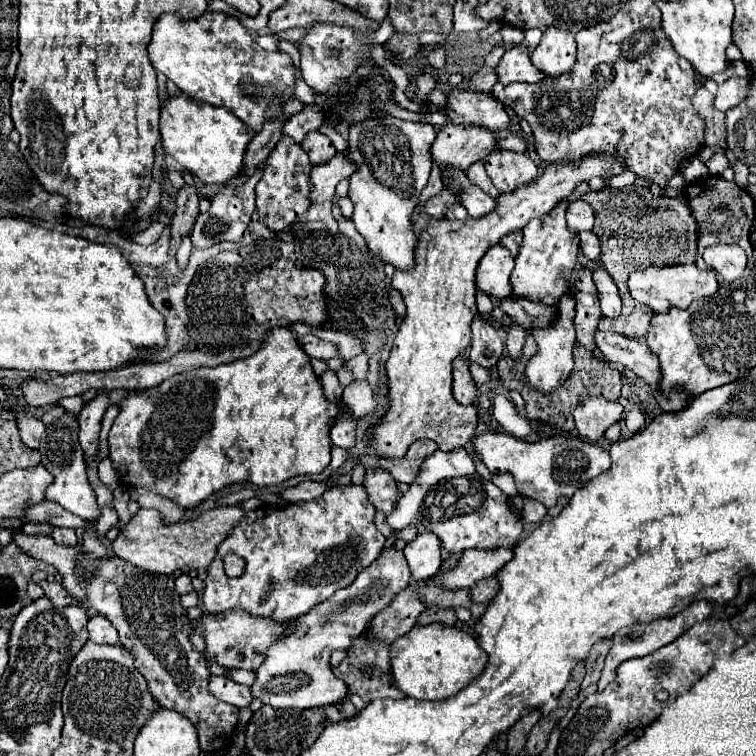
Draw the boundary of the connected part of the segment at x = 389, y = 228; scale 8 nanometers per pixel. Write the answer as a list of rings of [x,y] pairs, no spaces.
[[[392,116],[368,118],[348,130],[346,156],[356,164],[350,176],[348,198],[354,202],[352,222],[366,240],[370,254],[400,270],[414,268],[416,236],[410,216],[430,174],[430,144],[436,130],[426,122],[408,122]]]

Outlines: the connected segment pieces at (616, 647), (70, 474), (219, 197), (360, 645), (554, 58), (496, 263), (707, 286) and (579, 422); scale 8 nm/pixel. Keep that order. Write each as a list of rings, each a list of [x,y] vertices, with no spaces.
[[[696,600],[694,604],[690,604],[690,608],[686,608],[686,610],[680,612],[678,616],[672,616],[672,618],[670,618],[672,622],[668,622],[666,618],[662,618],[662,620],[652,620],[652,622],[648,622],[648,624],[634,624],[634,626],[630,626],[630,628],[622,628],[620,632],[616,632],[616,634],[614,634],[614,644],[612,644],[608,656],[606,656],[606,662],[604,662],[604,670],[602,670],[602,678],[600,678],[600,682],[598,682],[598,690],[602,690],[604,684],[610,684],[610,682],[614,680],[616,668],[618,668],[624,660],[630,660],[630,658],[634,658],[636,654],[652,654],[654,650],[658,650],[658,648],[670,644],[672,640],[676,640],[676,638],[678,638],[682,632],[686,632],[692,624],[706,620],[711,614],[711,604],[708,604],[706,600]]]
[[[62,414],[56,418],[52,424],[46,426],[46,432],[40,438],[40,454],[42,454],[42,464],[56,476],[54,482],[46,488],[46,498],[50,502],[58,502],[62,508],[70,510],[72,514],[80,518],[96,518],[100,516],[100,506],[96,504],[96,494],[88,482],[86,476],[86,464],[82,460],[82,448],[78,444],[78,422],[70,414]]]
[[[264,164],[260,166],[260,168],[256,168],[256,172],[244,182],[244,184],[240,184],[240,186],[222,186],[214,196],[212,196],[212,200],[210,200],[210,208],[208,208],[208,212],[204,212],[204,214],[200,214],[198,216],[198,220],[196,220],[196,224],[194,224],[194,228],[192,228],[192,244],[194,244],[194,248],[206,248],[206,246],[214,246],[214,244],[218,244],[218,242],[224,242],[224,240],[232,240],[232,242],[238,242],[240,238],[242,238],[242,234],[244,234],[244,230],[248,228],[248,224],[250,224],[250,220],[252,220],[252,214],[254,214],[254,188],[256,188],[256,184],[258,184],[258,180],[260,180],[260,176],[262,176],[262,168],[264,168]]]
[[[364,634],[354,638],[352,646],[346,650],[346,658],[340,666],[332,666],[332,672],[346,682],[350,694],[358,694],[362,700],[378,700],[378,698],[404,698],[404,694],[394,686],[394,676],[390,668],[390,644],[382,640],[372,640]]]
[[[548,28],[530,58],[532,64],[536,64],[536,68],[540,68],[546,76],[560,76],[570,72],[576,62],[574,36],[558,28]]]
[[[496,244],[492,246],[480,260],[478,272],[476,272],[476,286],[478,290],[486,292],[488,296],[500,300],[510,296],[512,284],[510,284],[510,274],[514,270],[514,258],[510,252]]]
[[[678,264],[678,266],[666,266],[666,268],[646,268],[644,272],[630,274],[628,288],[634,300],[650,306],[654,312],[668,312],[668,308],[688,308],[690,302],[712,296],[718,290],[716,272],[712,270],[700,270],[696,264]]]
[[[586,394],[582,396],[578,408],[572,412],[576,430],[584,440],[596,442],[604,436],[606,428],[616,424],[622,414],[622,406],[618,402],[610,402],[604,396]]]

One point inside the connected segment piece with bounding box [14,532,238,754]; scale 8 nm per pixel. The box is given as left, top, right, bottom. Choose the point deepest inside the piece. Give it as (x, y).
(145, 607)

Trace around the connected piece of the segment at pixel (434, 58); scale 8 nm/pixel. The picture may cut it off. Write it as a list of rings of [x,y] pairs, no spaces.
[[[436,46],[434,50],[428,52],[428,62],[430,62],[432,68],[436,68],[436,70],[442,70],[442,68],[444,68],[446,58],[444,58],[444,50],[442,50],[442,46]]]

